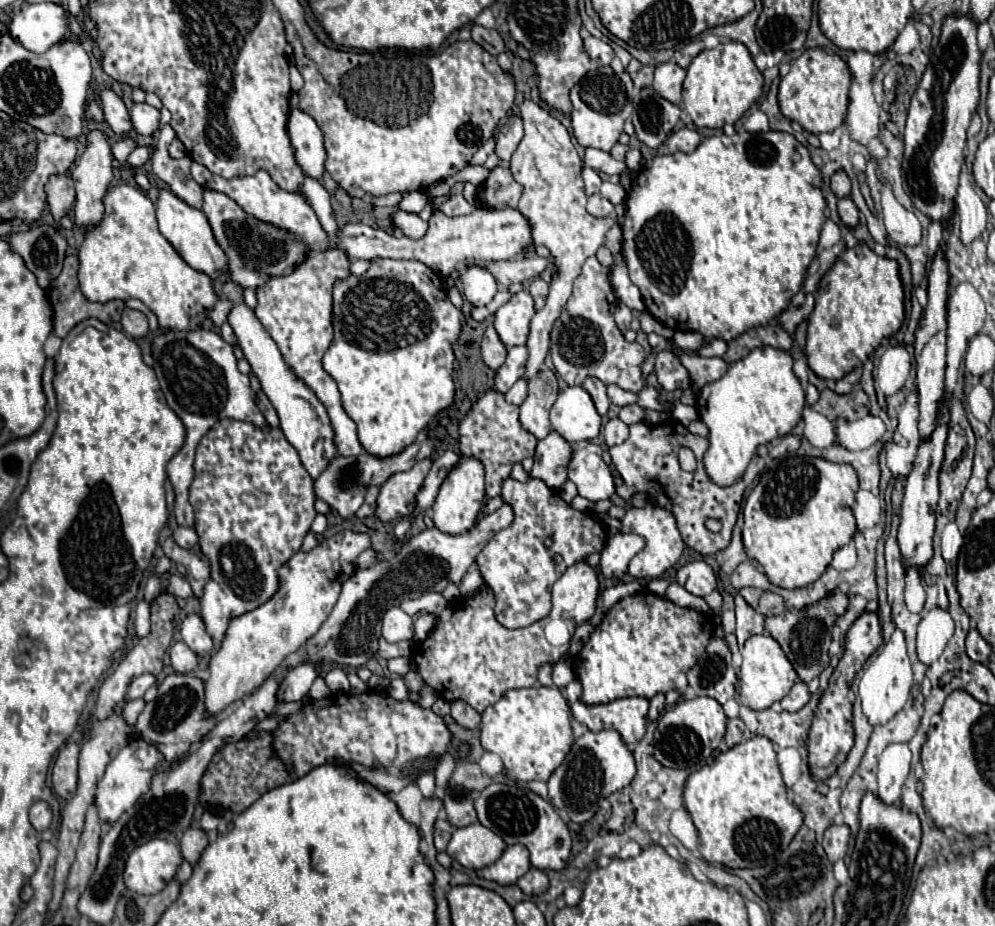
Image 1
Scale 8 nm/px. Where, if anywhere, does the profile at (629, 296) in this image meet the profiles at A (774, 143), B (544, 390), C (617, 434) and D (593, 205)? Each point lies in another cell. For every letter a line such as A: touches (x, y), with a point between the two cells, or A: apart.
A: touches (635, 285)
B: apart
C: apart
D: apart

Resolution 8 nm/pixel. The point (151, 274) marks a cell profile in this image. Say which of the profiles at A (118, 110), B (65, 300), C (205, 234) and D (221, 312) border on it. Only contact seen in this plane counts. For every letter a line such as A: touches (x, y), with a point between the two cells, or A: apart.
A: apart
B: touches (83, 293)
C: touches (177, 250)
D: touches (212, 308)

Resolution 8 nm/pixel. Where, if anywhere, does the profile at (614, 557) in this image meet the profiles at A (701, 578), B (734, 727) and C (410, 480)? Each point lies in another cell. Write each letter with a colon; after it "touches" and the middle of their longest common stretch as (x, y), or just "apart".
A: apart
B: apart
C: apart

